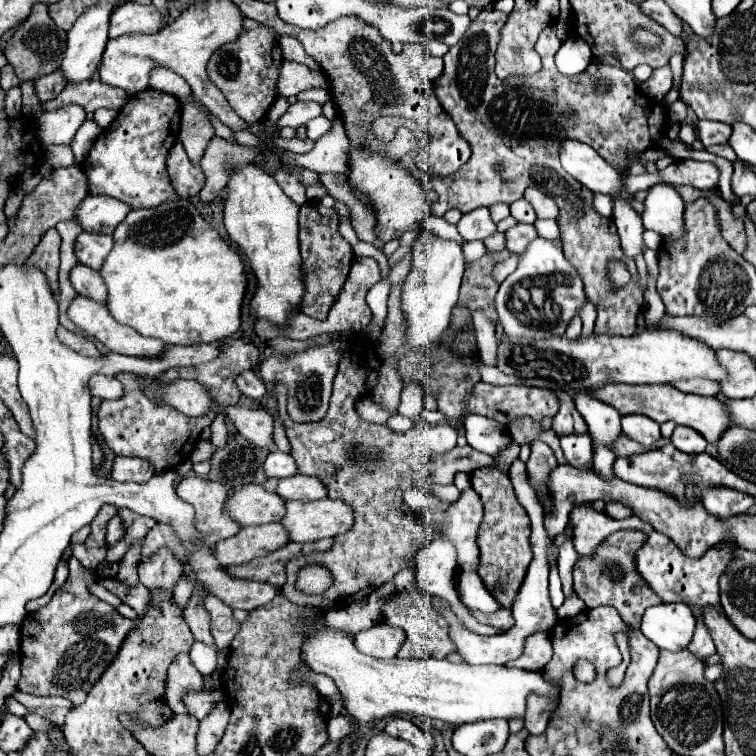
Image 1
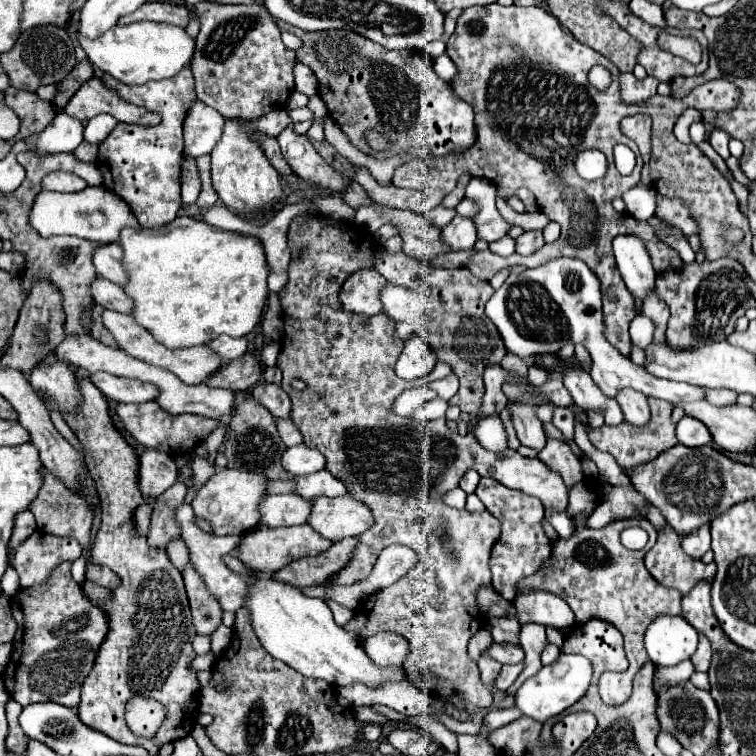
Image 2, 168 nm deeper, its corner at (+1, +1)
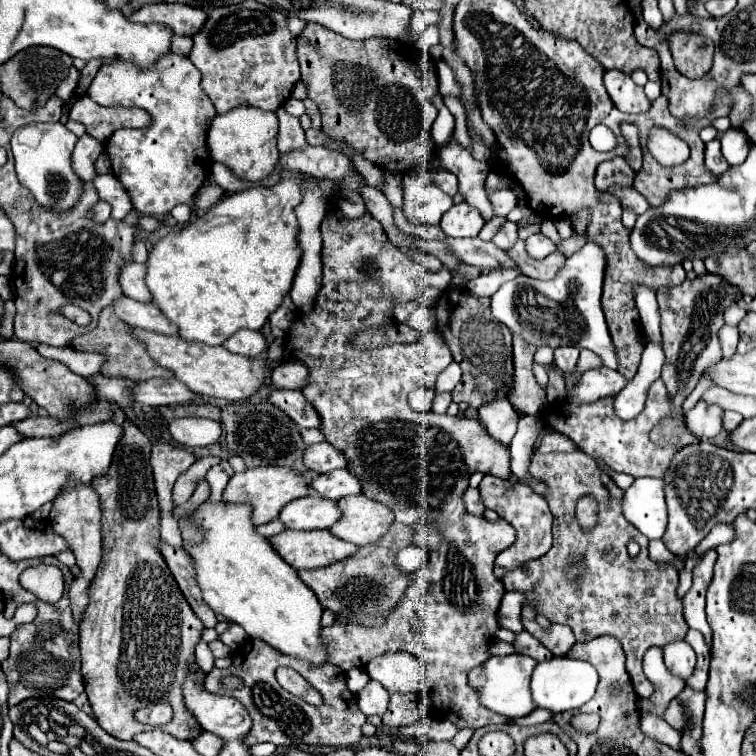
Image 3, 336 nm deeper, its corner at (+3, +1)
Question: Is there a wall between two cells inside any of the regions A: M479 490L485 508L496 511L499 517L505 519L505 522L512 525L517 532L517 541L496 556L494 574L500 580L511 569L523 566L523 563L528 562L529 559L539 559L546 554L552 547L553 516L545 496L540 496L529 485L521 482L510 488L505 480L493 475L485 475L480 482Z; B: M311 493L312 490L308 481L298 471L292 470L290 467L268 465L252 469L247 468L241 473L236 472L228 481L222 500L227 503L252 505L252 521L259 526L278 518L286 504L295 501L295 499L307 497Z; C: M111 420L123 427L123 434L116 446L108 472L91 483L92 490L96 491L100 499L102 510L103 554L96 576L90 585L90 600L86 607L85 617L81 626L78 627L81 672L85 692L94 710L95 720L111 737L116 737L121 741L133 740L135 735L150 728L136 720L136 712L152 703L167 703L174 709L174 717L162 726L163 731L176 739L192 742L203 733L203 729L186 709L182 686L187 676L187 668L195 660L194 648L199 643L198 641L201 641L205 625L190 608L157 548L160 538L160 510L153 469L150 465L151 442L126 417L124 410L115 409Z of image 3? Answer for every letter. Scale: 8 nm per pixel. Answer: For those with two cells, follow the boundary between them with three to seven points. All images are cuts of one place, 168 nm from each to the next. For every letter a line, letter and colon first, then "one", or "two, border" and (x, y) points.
A: one
B: one
C: one

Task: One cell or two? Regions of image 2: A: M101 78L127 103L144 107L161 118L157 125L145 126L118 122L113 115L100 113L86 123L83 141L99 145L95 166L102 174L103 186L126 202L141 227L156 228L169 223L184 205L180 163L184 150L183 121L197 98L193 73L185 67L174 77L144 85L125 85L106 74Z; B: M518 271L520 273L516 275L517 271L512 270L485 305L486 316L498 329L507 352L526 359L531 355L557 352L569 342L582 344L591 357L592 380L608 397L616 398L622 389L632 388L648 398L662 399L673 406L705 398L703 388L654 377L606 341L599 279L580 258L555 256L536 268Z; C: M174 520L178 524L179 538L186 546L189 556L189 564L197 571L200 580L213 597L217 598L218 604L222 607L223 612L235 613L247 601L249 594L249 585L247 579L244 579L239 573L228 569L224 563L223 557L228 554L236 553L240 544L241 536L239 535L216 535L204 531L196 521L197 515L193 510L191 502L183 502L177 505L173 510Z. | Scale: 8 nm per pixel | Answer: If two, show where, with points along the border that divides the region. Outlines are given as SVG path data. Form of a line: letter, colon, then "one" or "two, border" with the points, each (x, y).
A: two, border (118, 122), (109, 133), (99, 144)
B: one
C: one

